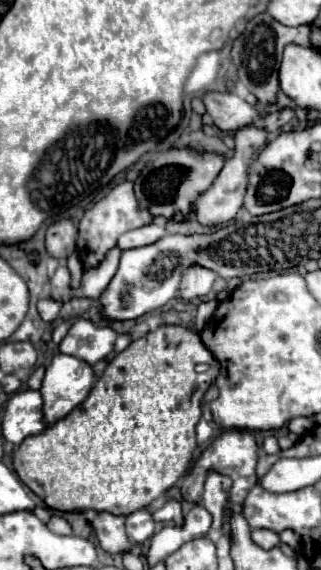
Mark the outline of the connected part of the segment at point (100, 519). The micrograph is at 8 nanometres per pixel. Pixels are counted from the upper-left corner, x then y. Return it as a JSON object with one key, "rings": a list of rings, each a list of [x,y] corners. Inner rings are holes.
{"rings":[[[95,512],[89,520],[89,526],[97,538],[97,544],[107,554],[125,554],[131,552],[137,544],[129,540],[125,532],[125,516],[111,516],[107,512]]]}

